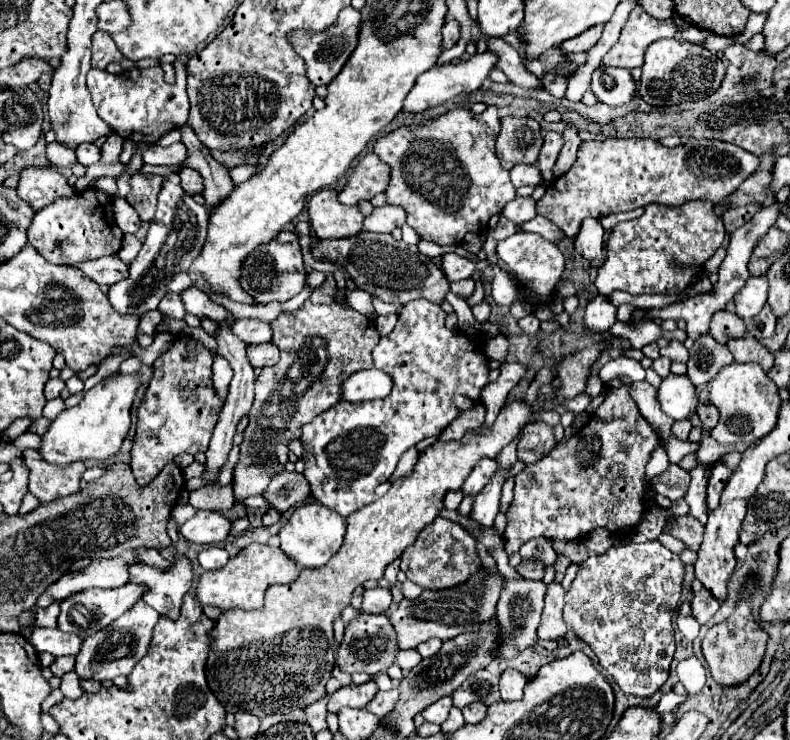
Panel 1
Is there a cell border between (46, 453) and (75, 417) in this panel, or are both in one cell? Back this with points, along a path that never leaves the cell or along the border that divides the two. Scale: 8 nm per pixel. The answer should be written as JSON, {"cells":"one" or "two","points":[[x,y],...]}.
{"cells":"one","points":[[48,441]]}

